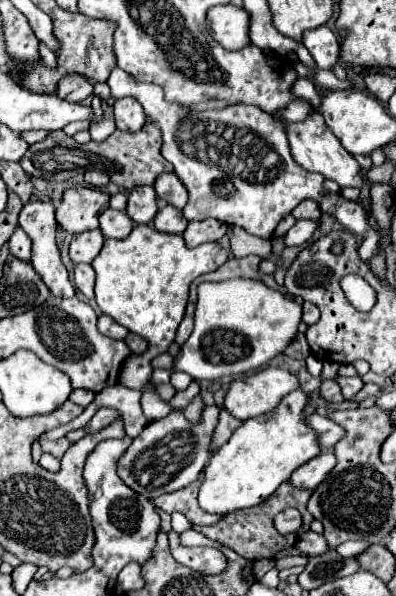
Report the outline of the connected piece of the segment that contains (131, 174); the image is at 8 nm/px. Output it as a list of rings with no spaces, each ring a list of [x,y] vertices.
[[[146,121],[146,125],[136,133],[114,131],[106,141],[90,141],[86,145],[76,143],[64,131],[52,131],[44,141],[38,141],[28,147],[20,165],[28,175],[42,177],[46,181],[66,181],[86,171],[102,171],[112,177],[112,183],[130,189],[138,185],[152,185],[156,175],[172,171],[170,163],[166,163],[166,159],[160,155],[160,147],[162,135],[152,121]]]

